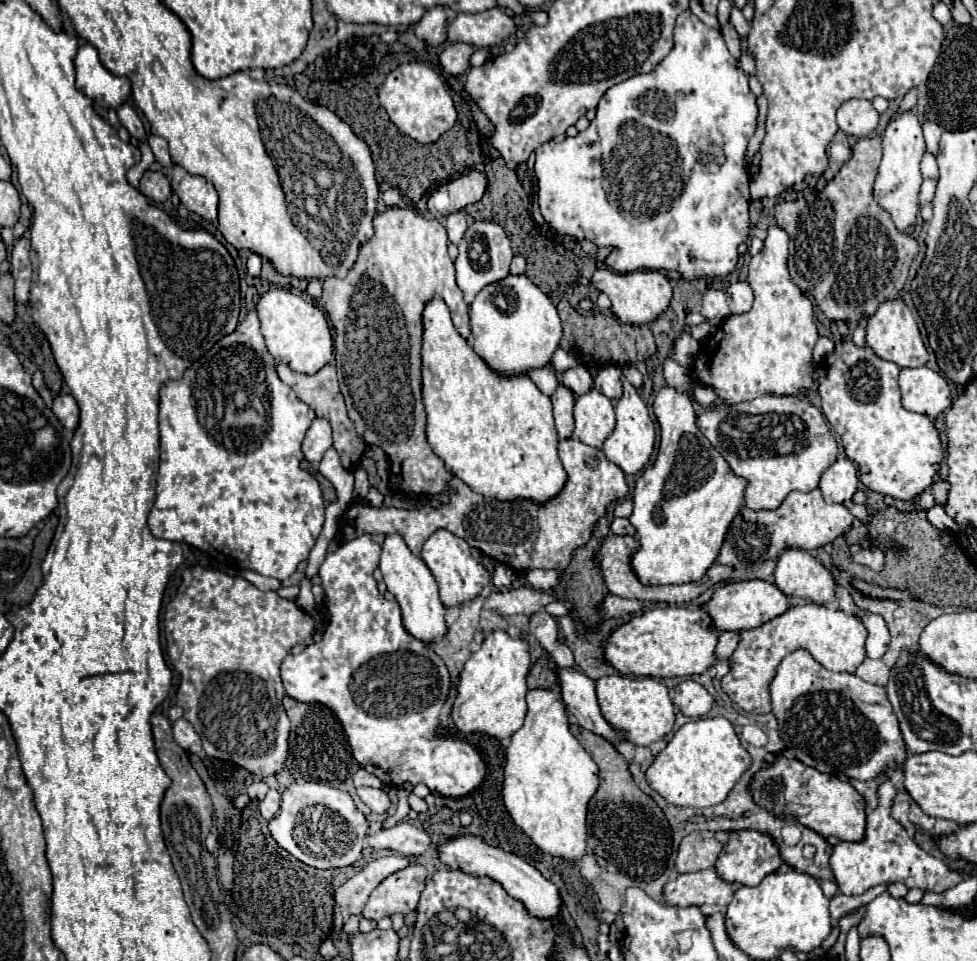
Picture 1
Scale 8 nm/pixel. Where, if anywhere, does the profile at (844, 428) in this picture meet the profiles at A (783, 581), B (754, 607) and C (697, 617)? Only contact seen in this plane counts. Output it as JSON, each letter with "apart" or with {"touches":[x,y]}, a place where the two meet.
{"A":"apart","B":"apart","C":"apart"}

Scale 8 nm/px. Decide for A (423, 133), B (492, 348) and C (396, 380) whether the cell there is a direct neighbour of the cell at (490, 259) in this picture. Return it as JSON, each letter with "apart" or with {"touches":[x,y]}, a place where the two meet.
{"A":"apart","B":{"touches":[487,285]},"C":{"touches":[458,285]}}

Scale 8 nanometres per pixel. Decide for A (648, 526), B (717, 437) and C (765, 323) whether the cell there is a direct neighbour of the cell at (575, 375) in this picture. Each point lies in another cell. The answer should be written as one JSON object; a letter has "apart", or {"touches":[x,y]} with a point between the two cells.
{"A":"apart","B":"apart","C":"apart"}

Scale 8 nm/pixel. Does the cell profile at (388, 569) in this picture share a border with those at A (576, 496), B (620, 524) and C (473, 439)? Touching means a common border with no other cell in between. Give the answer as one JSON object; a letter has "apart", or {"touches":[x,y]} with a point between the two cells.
{"A":{"touches":[404,540]},"B":"apart","C":"apart"}

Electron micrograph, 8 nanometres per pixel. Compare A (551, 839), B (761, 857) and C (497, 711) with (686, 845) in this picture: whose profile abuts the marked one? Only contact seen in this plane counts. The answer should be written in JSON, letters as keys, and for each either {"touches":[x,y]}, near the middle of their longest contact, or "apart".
{"A":"apart","B":{"touches":[719,855]},"C":"apart"}

